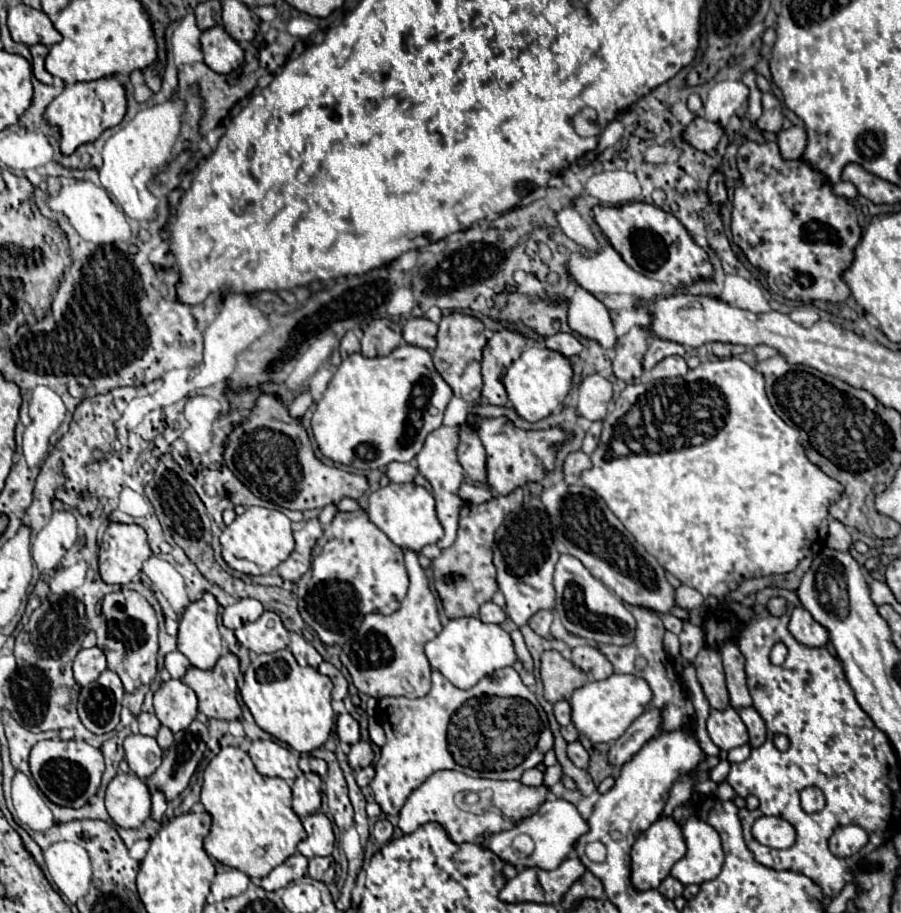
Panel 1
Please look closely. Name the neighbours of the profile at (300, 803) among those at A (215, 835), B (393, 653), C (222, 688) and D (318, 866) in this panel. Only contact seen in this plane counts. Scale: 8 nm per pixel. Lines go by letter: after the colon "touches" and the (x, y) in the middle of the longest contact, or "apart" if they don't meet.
A: touches (291, 803)
B: apart
C: apart
D: apart

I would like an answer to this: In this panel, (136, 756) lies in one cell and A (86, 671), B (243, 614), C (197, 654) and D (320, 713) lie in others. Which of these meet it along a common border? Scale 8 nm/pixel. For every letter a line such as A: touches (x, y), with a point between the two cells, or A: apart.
A: apart
B: apart
C: apart
D: apart

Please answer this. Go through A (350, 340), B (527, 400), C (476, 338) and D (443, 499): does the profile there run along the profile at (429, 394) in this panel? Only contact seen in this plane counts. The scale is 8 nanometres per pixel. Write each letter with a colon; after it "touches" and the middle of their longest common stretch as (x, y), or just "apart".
A: touches (351, 354)
B: apart
C: touches (440, 375)
D: touches (426, 437)

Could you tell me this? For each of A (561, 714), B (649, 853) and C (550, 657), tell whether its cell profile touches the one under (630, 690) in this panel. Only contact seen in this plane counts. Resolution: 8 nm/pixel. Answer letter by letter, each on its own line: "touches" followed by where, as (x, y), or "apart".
A: touches (570, 712)
B: apart
C: touches (578, 688)

